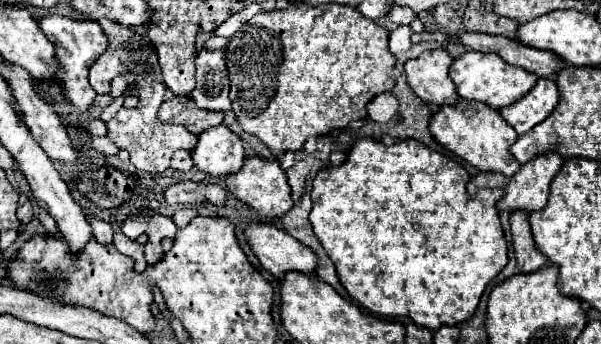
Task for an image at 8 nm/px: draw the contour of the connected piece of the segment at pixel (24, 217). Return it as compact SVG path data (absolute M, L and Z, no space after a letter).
M22 193L20 195L20 203L18 203L18 219L22 223L28 223L28 221L32 221L32 217L34 217L34 207L32 207L30 199Z

